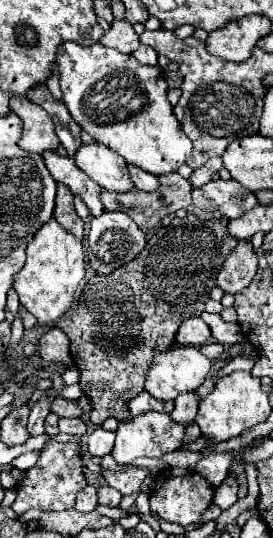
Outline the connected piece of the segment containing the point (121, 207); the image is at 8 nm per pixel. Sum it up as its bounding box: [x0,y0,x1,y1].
[101,173,191,233]

